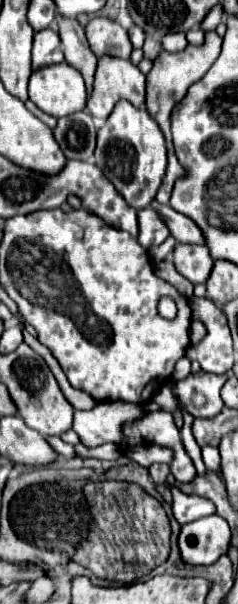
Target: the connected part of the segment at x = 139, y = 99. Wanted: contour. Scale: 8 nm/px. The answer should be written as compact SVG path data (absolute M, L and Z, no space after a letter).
M104 56L98 60L98 70L94 78L94 90L88 98L86 108L94 118L106 120L112 114L120 98L132 102L132 106L142 108L146 100L146 76L130 62L122 58Z

